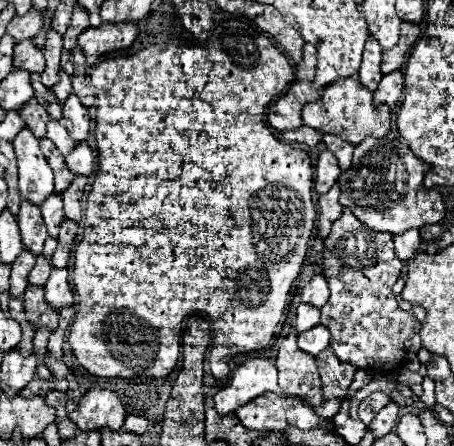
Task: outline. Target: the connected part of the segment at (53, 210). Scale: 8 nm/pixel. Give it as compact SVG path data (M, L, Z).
M57 194L47 198L47 202L43 202L43 206L41 206L41 214L43 214L43 220L45 220L49 236L57 238L59 226L61 226L63 218L65 218L63 216L63 202L61 202L61 198Z

